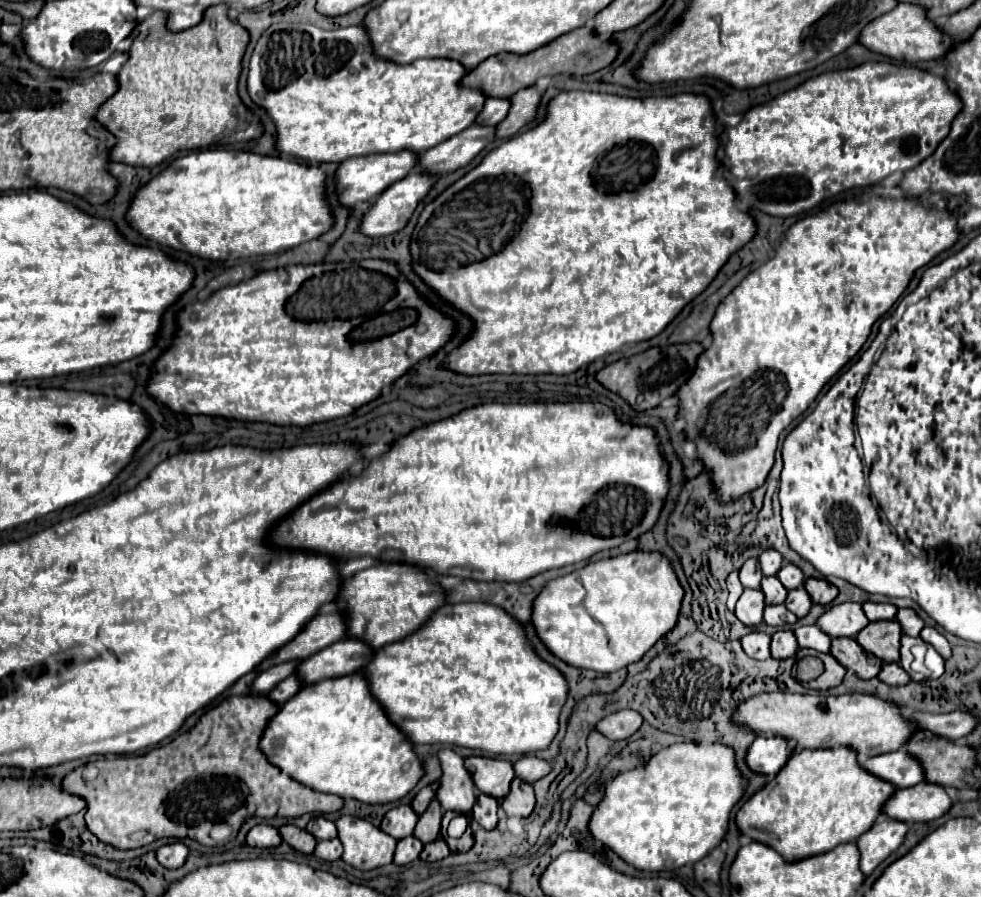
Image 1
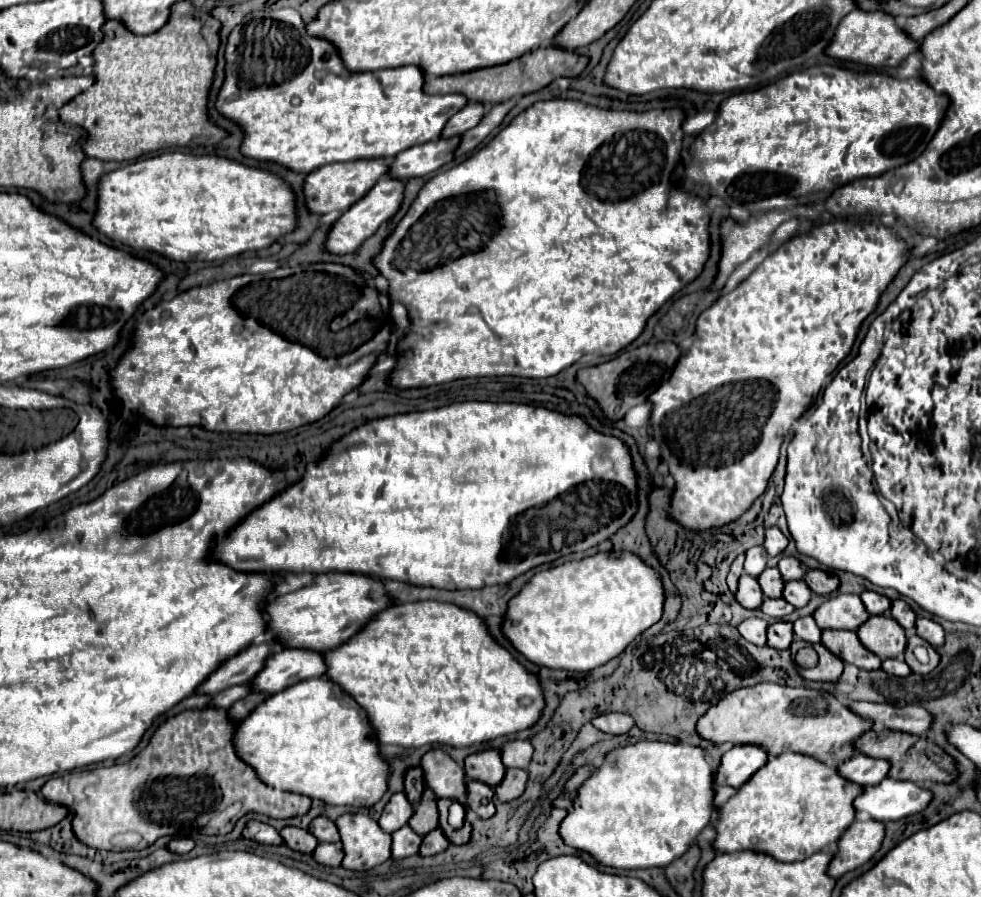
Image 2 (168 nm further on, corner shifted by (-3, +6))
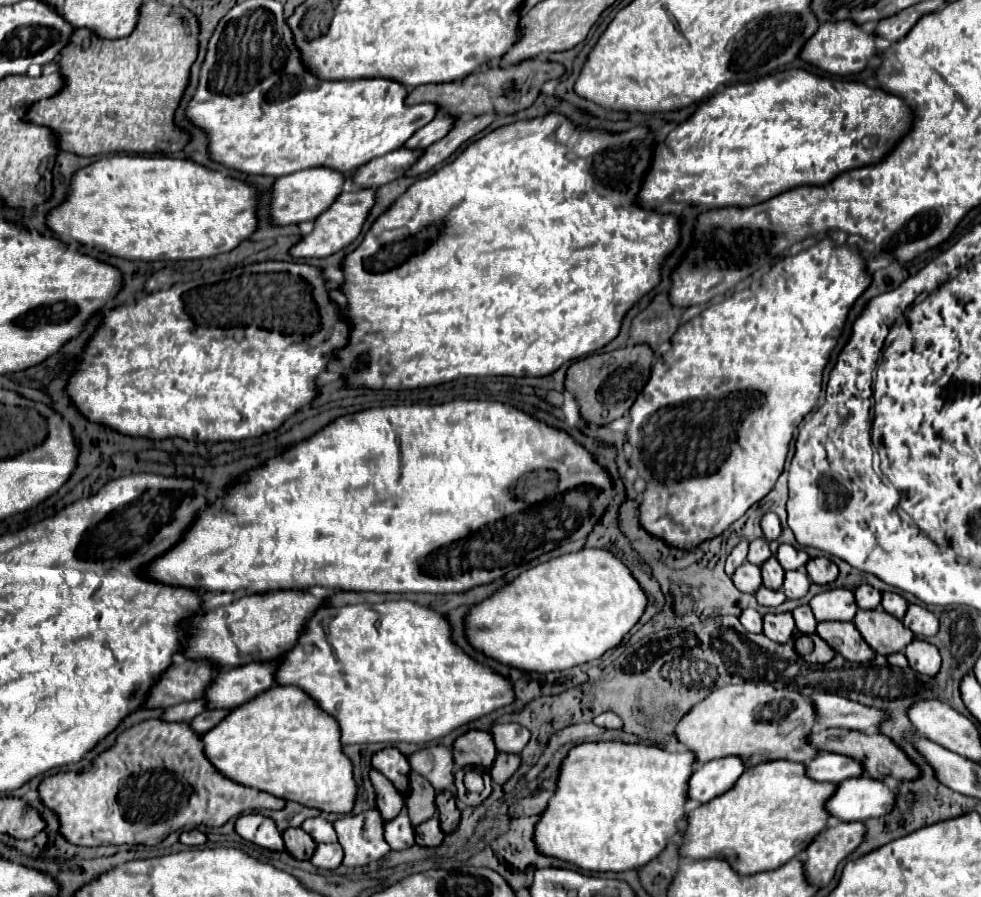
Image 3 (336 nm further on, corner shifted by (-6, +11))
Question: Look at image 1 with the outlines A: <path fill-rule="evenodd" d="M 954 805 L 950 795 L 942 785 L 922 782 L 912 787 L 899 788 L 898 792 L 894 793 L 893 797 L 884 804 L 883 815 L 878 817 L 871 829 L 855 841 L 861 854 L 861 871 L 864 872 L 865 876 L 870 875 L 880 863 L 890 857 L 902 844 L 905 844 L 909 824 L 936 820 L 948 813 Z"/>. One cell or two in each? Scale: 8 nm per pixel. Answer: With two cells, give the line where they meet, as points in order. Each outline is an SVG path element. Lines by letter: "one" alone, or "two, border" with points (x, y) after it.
A: two, border (883, 815), (887, 814), (908, 824)

